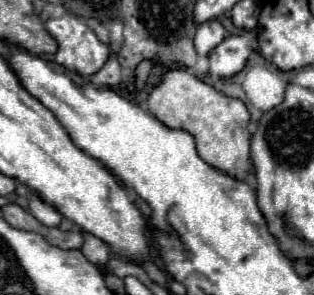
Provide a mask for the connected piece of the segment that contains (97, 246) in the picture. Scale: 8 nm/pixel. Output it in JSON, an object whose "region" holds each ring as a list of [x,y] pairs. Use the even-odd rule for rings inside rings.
{"region":[[[83,233],[83,239],[85,239],[85,241],[83,241],[83,247],[81,247],[83,255],[85,255],[93,265],[97,265],[97,267],[105,265],[107,257],[109,257],[109,247],[107,247],[101,239],[97,239],[97,237],[89,235],[89,233]]]}

